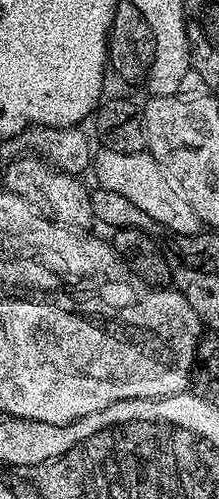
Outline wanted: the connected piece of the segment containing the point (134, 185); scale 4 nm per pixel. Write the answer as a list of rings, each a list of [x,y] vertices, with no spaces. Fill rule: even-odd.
[[[98,148],[91,162],[91,169],[92,172],[97,172],[96,184],[100,188],[123,195],[123,199],[128,199],[130,203],[135,203],[135,207],[147,211],[147,215],[151,215],[151,219],[159,222],[170,234],[190,237],[192,233],[202,232],[203,226],[199,215],[195,215],[195,211],[191,211],[191,203],[187,203],[187,199],[177,188],[173,178],[153,158],[152,153],[148,151],[124,153]]]

